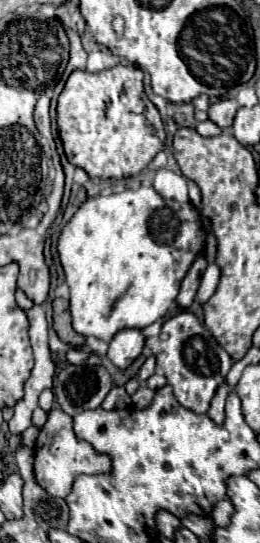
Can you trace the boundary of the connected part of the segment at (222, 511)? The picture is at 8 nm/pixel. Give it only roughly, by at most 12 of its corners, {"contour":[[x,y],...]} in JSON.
{"contour":[[219,501],[211,513],[217,527],[227,527],[233,515],[231,501]]}

